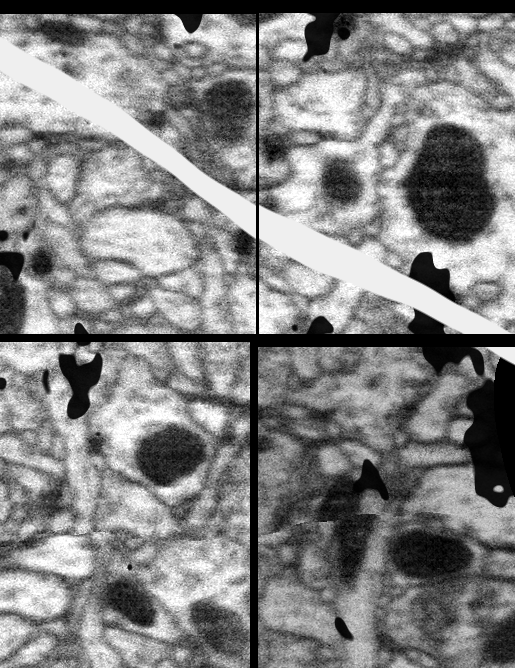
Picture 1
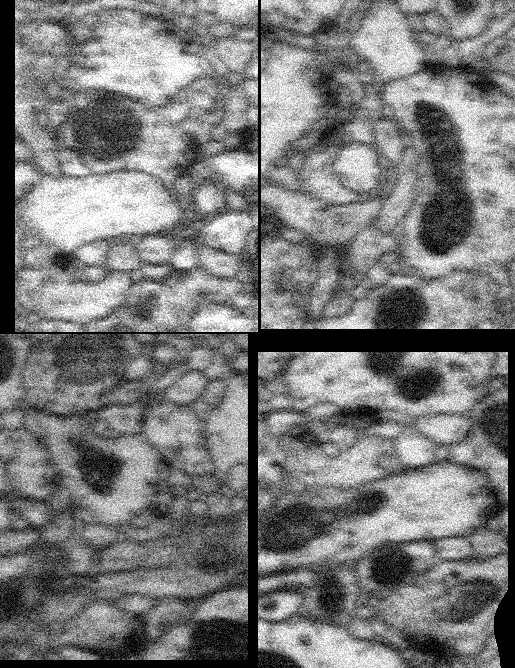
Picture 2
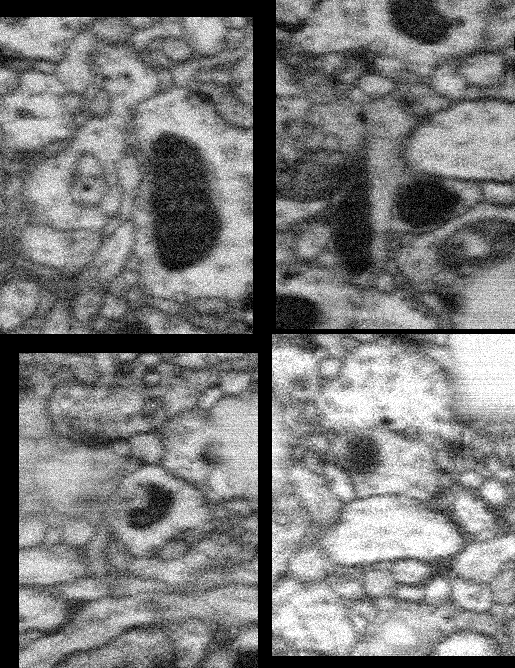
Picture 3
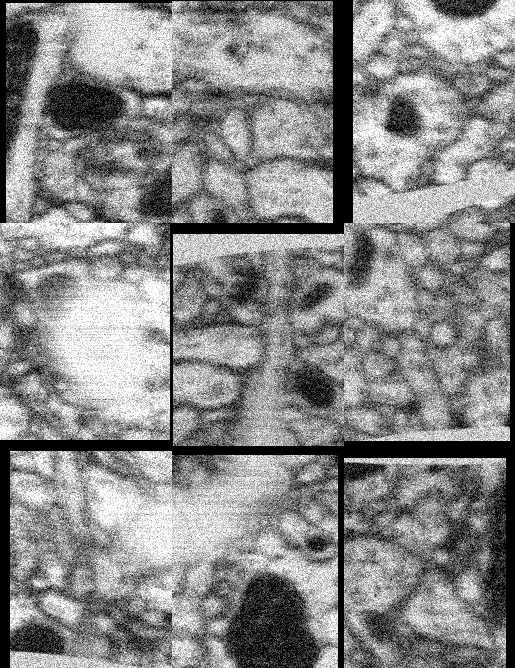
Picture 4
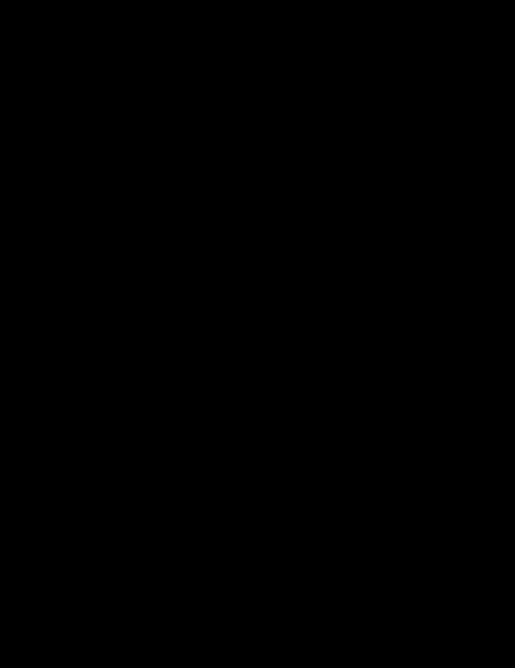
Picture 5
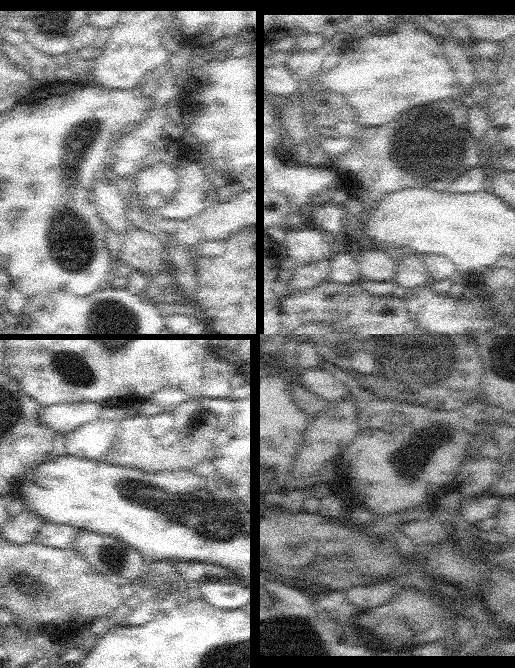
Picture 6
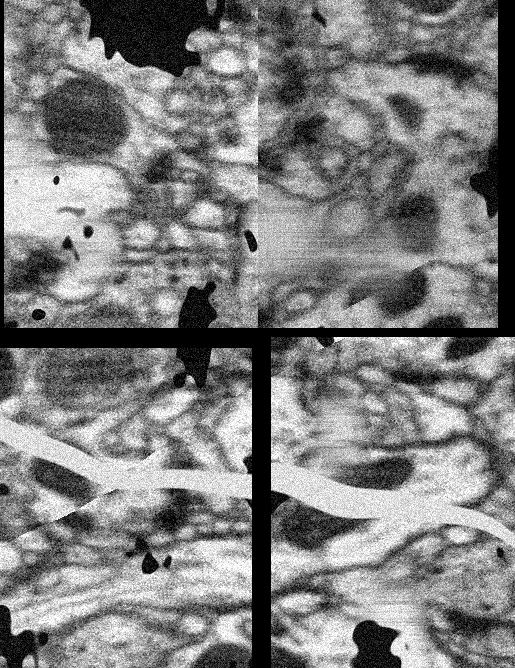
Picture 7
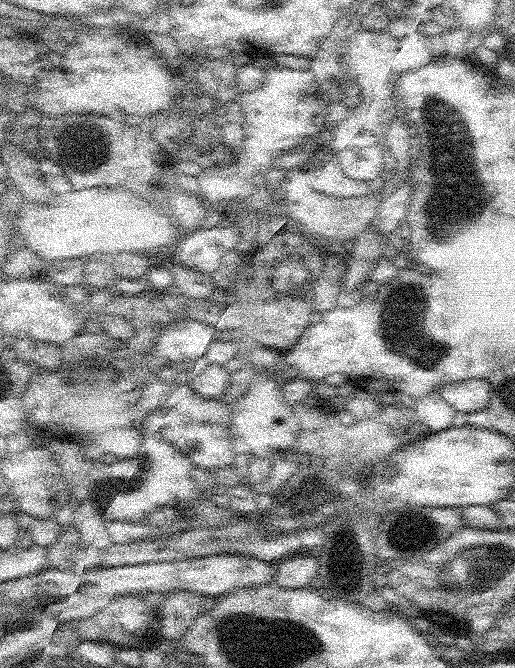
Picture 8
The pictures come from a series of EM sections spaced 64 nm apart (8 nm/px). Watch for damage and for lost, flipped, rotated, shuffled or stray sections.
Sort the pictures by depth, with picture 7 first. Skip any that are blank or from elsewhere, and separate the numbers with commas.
7, 6, 2, 8, 3, 4, 1

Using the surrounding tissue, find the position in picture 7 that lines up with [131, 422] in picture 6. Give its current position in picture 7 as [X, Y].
[405, 398]

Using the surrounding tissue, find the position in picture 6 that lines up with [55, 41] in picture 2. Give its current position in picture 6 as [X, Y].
[480, 57]

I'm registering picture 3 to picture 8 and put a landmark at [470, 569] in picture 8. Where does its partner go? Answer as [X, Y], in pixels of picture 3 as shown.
[480, 244]

